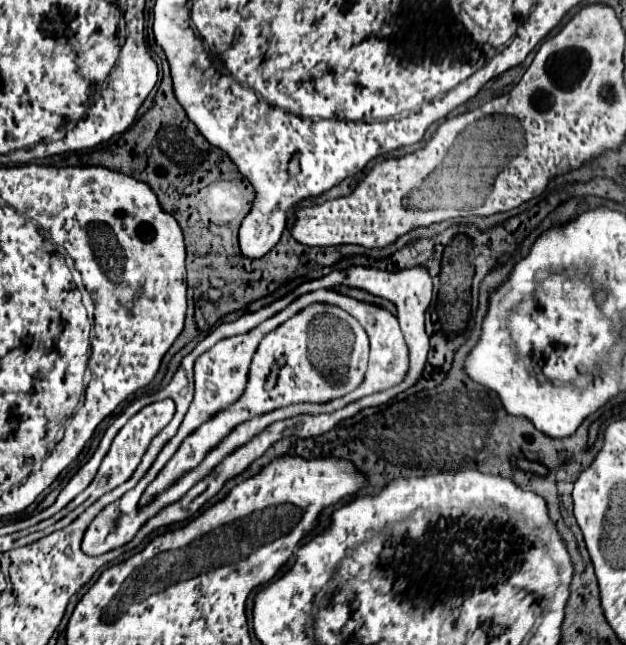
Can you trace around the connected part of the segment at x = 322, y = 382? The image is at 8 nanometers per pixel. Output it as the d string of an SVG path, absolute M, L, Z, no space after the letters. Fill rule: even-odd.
M315 304L305 308L291 320L287 320L275 332L267 334L265 340L261 342L253 358L253 374L247 384L245 396L235 406L221 412L207 424L203 424L181 444L177 454L167 462L167 466L143 492L141 508L151 504L161 492L171 488L183 474L197 468L209 454L209 450L213 450L223 438L227 438L239 424L289 404L299 404L299 402L321 404L353 392L365 376L367 354L369 354L369 340L361 324L351 314L343 312L337 306Z

